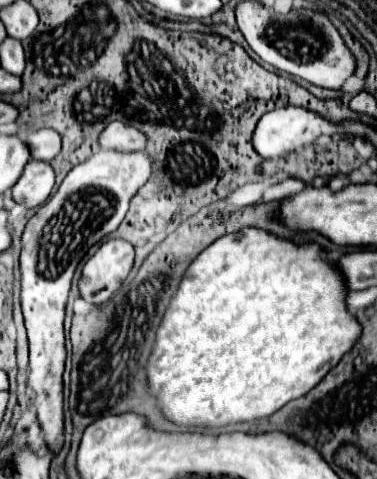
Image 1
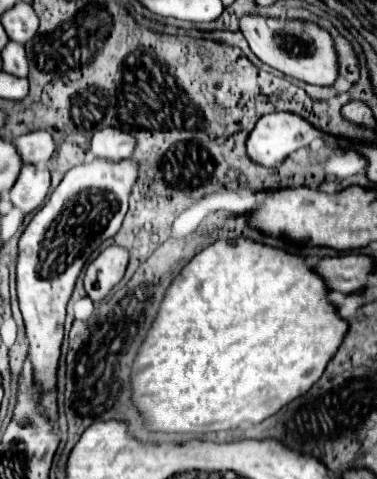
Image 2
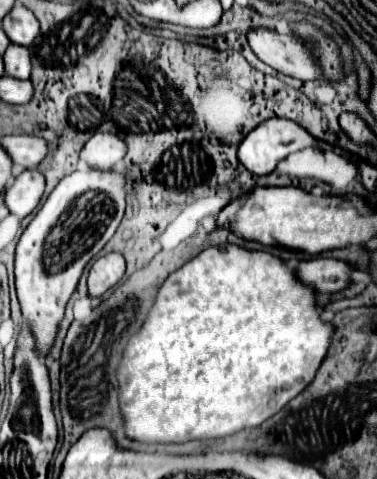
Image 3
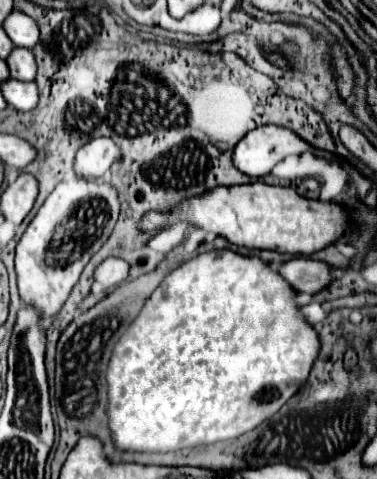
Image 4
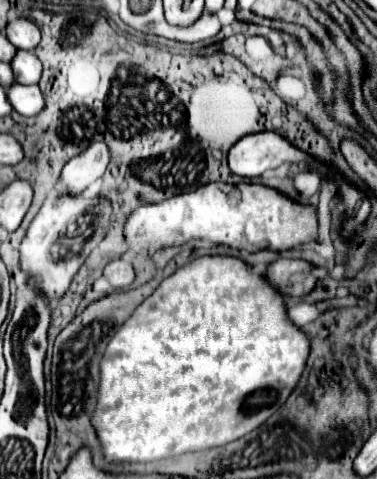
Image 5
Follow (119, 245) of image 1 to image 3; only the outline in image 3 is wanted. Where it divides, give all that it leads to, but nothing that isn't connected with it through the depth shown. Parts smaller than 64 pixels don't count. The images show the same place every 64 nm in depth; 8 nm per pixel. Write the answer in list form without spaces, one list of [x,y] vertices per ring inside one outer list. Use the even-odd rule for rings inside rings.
[[[110,252],[92,264],[90,274],[88,274],[88,286],[90,290],[106,292],[122,280],[124,272],[126,272],[124,256]]]

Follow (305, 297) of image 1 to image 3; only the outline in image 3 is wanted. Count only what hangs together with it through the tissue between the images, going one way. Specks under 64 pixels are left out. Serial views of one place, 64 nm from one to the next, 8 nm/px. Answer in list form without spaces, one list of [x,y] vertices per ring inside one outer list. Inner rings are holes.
[[[212,246],[200,252],[196,258],[186,262],[182,268],[172,272],[168,280],[160,286],[156,300],[140,326],[140,332],[134,332],[124,348],[124,356],[116,366],[116,380],[118,380],[118,404],[124,422],[124,436],[144,444],[184,444],[190,440],[210,440],[210,438],[226,438],[240,430],[260,426],[264,420],[272,418],[286,406],[294,396],[298,396],[314,378],[322,358],[326,356],[330,344],[332,328],[328,322],[320,320],[316,312],[316,300],[312,288],[300,284],[292,270],[282,264],[282,260],[266,254],[266,252],[248,252],[240,246]]]

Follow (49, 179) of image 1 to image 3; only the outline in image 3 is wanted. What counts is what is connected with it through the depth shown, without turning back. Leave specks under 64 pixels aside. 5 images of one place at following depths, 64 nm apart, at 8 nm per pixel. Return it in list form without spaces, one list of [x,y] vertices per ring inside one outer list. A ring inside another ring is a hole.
[[[24,170],[6,190],[4,202],[10,214],[26,218],[40,202],[44,192],[44,176],[38,170]]]

